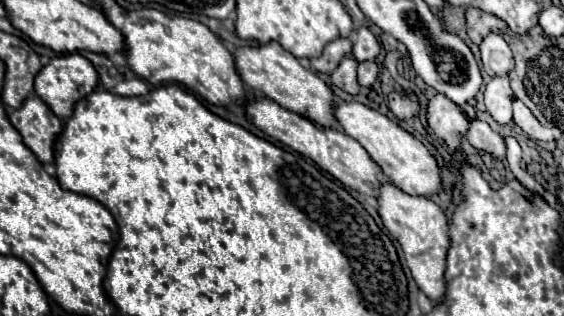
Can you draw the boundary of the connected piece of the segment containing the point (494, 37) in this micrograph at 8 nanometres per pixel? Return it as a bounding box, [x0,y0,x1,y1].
[481,34,513,76]

